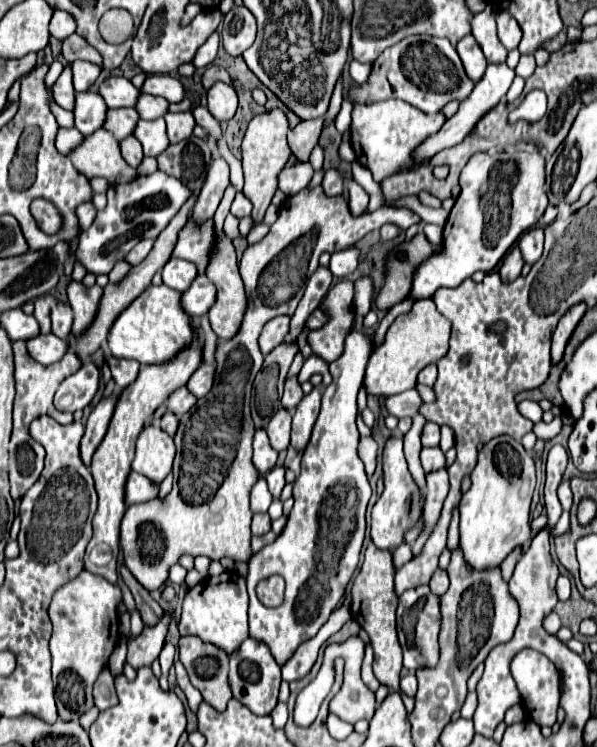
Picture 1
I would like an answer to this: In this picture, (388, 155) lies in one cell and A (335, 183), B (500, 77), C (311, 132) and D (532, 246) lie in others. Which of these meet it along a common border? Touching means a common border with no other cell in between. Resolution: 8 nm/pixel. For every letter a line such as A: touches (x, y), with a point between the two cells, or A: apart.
A: apart
B: touches (424, 140)
C: apart
D: apart

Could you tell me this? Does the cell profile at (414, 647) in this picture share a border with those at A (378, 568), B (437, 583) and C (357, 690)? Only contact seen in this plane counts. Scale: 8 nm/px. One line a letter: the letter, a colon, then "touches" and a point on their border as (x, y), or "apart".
A: touches (397, 637)
B: touches (433, 591)
C: apart

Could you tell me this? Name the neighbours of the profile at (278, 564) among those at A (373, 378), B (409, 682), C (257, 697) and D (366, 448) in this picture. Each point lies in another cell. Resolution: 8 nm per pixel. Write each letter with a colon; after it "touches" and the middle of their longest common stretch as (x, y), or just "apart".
A: touches (366, 366)
B: apart
C: touches (268, 648)
D: touches (361, 459)

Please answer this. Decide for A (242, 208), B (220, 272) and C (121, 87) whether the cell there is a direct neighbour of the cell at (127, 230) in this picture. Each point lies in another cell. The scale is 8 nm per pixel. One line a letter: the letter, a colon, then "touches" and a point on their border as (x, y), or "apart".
A: apart
B: apart
C: apart

